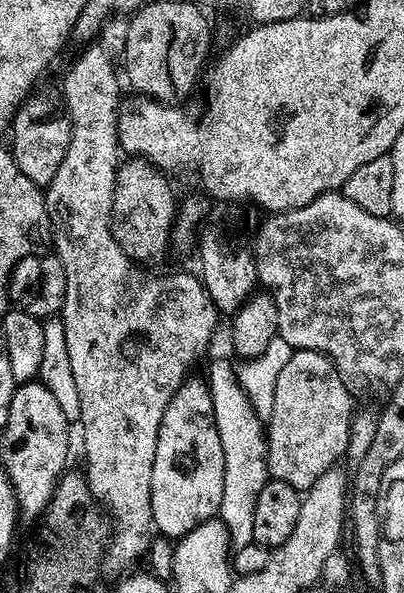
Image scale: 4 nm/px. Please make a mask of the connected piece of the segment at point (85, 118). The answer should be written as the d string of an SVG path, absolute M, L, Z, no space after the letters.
M92 42L81 48L84 49L77 54L76 61L69 66L68 73L64 76L64 92L62 91L64 107L68 109L68 117L72 123L70 146L66 150L66 158L62 158L62 166L58 166L58 174L54 174L54 178L46 186L44 206L47 223L49 225L52 223L52 240L56 243L54 255L59 258L66 270L66 298L62 302L58 315L66 330L66 351L70 353L70 366L74 373L74 383L78 385L78 398L82 401L78 424L79 427L84 427L84 460L88 463L88 468L86 467L88 485L96 503L101 505L110 517L110 539L106 553L106 568L107 571L124 574L136 566L131 566L131 564L136 564L139 560L141 563L147 557L148 547L152 545L154 539L150 478L154 474L154 454L158 450L158 430L162 426L162 414L166 414L166 406L170 406L170 398L174 398L176 391L183 386L185 380L189 379L191 372L188 371L195 366L196 359L211 346L212 335L216 332L218 313L216 303L210 298L210 294L204 288L204 281L200 279L199 275L192 273L191 276L188 272L176 272L173 276L143 276L139 272L141 269L128 259L122 246L118 246L112 233L112 195L116 185L118 161L122 156L116 122L116 113L120 110L122 99L122 93L120 93L121 77L118 75L117 65L116 68L112 65L113 57L105 48L100 47L99 43Z

